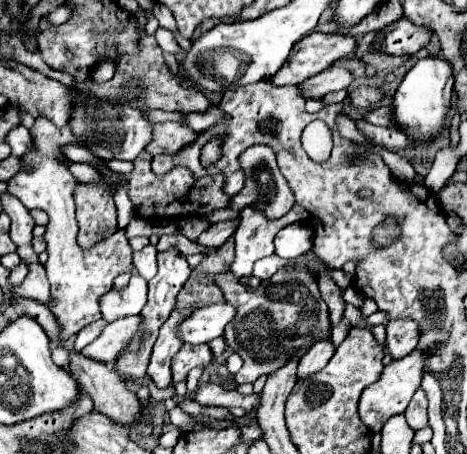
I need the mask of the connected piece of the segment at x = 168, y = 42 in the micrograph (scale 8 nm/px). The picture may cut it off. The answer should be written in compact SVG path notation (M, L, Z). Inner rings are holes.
M158 29L156 31L156 41L158 41L158 45L164 49L164 51L168 51L168 53L178 53L180 51L180 47L178 47L178 43L176 43L176 39L174 39L174 33L172 31L168 31L168 29Z

